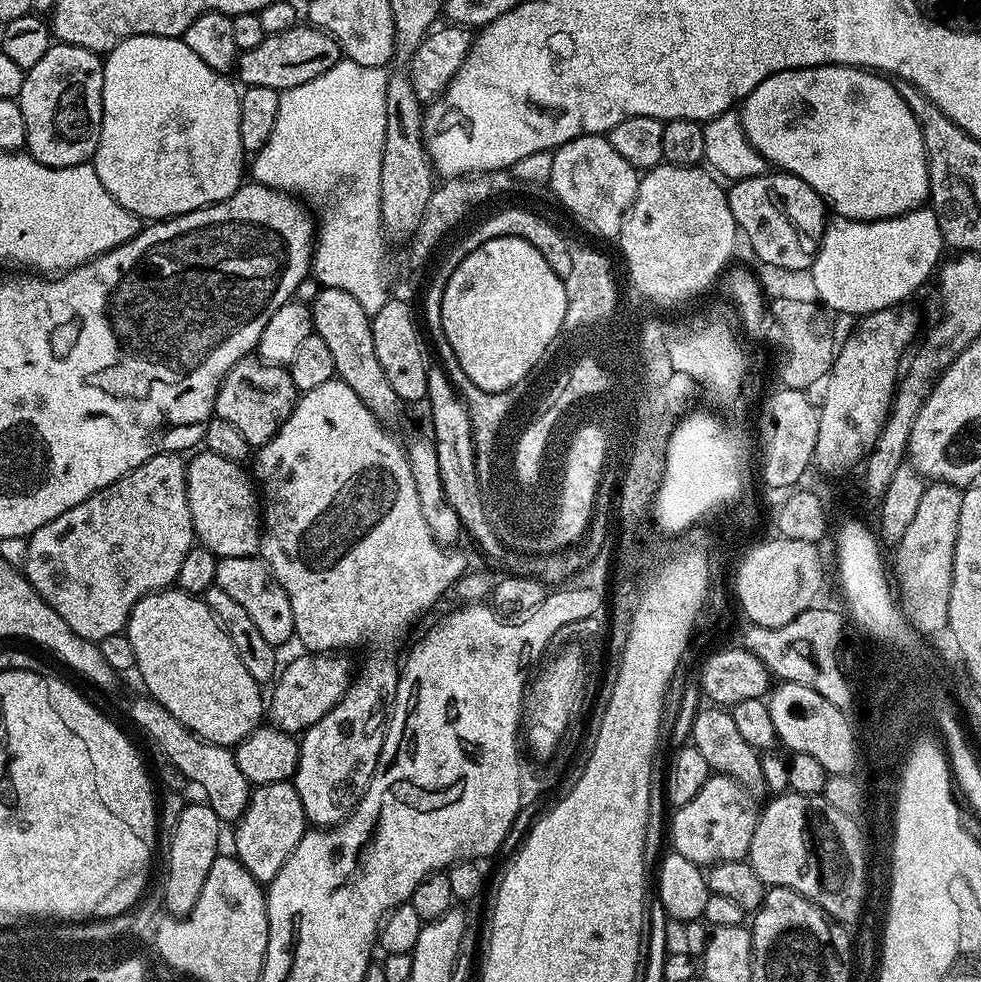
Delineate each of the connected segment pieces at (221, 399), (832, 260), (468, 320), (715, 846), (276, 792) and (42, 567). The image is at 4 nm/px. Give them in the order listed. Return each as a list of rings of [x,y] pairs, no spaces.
[[[259,358],[239,360],[225,374],[216,395],[215,419],[230,422],[250,446],[259,446],[268,441],[286,422],[298,399],[298,393],[292,381],[291,371],[279,364],[265,364]]]
[[[928,206],[885,220],[836,218],[833,221],[825,227],[824,237],[810,264],[818,301],[833,313],[845,312],[848,316],[863,318],[871,312],[911,301],[908,299],[931,276],[933,279],[946,252],[938,218]]]
[[[513,236],[494,238],[478,250],[466,254],[462,262],[450,274],[444,292],[440,295],[440,317],[442,330],[450,350],[454,350],[454,358],[458,358],[458,366],[466,370],[466,378],[487,392],[506,390],[514,386],[521,378],[530,375],[534,365],[534,354],[548,344],[550,332],[556,332],[556,324],[560,324],[560,316],[568,311],[564,276],[538,254],[538,250],[530,242]]]
[[[719,774],[709,775],[708,781],[698,794],[694,794],[694,798],[690,798],[690,802],[686,802],[686,806],[675,809],[672,816],[672,834],[670,830],[671,847],[682,858],[690,858],[690,862],[701,866],[711,866],[722,862],[723,860],[743,861],[750,850],[750,838],[754,838],[754,826],[758,815],[758,804],[743,786],[732,780],[729,776],[721,776]]]
[[[283,780],[253,787],[252,797],[248,799],[246,810],[240,815],[240,819],[235,821],[234,828],[236,828],[236,837],[233,838],[232,844],[236,847],[234,855],[240,865],[259,882],[273,880],[306,831],[302,800],[298,798],[295,783]]]
[[[181,453],[158,454],[110,486],[90,494],[86,502],[70,506],[66,514],[58,514],[54,522],[46,522],[46,526],[27,537],[29,557],[35,560],[36,556],[36,593],[56,611],[58,618],[65,620],[74,634],[99,642],[102,638],[110,638],[110,634],[124,632],[130,610],[134,610],[140,599],[176,584],[178,569],[194,546],[187,470]]]

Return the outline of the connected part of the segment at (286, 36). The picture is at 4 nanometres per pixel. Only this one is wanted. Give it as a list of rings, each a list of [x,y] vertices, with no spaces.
[[[297,26],[282,34],[265,35],[254,50],[240,52],[234,65],[235,75],[240,75],[241,85],[270,86],[277,90],[302,86],[302,82],[310,82],[310,78],[318,78],[318,74],[326,74],[330,66],[342,59],[338,42],[330,34],[311,26]]]

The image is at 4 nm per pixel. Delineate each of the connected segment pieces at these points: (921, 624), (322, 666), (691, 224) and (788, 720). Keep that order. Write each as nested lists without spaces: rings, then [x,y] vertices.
[[[929,483],[906,534],[902,534],[900,543],[894,548],[894,584],[898,589],[898,603],[904,609],[906,619],[921,634],[943,633],[948,626],[954,542],[958,534],[958,514],[962,510],[963,497],[963,491],[955,484]]]
[[[310,651],[300,655],[304,656],[294,657],[285,668],[283,665],[279,669],[271,685],[272,696],[270,692],[266,700],[266,716],[271,727],[293,734],[302,734],[317,724],[343,698],[354,675],[354,664],[352,668],[351,662],[344,657],[347,655]]]
[[[662,162],[640,176],[636,197],[620,227],[618,243],[624,255],[624,264],[628,267],[627,279],[631,287],[648,293],[652,306],[676,308],[702,295],[712,283],[713,287],[721,279],[733,263],[736,236],[738,229],[734,214],[730,214],[728,194],[717,177],[704,166],[678,166]]]
[[[780,682],[771,689],[767,701],[777,741],[781,745],[785,744],[789,753],[801,752],[802,754],[810,754],[810,758],[818,758],[818,762],[822,762],[822,766],[829,774],[848,774],[853,771],[852,767],[857,767],[858,740],[854,735],[853,726],[851,728],[848,725],[848,720],[844,717],[847,715],[830,702],[826,702],[826,698],[822,698],[822,694],[818,694],[818,690],[810,690],[810,686],[802,686],[801,684]]]

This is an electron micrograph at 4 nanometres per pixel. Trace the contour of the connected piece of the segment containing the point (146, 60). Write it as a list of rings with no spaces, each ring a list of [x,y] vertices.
[[[135,36],[126,38],[114,51],[103,57],[104,77],[102,78],[102,130],[98,150],[94,157],[96,173],[102,178],[102,186],[110,190],[110,194],[125,208],[139,216],[144,222],[163,222],[173,216],[181,216],[199,208],[209,208],[212,204],[221,204],[234,194],[246,180],[246,153],[242,146],[242,134],[238,132],[240,118],[241,89],[228,81],[229,77],[222,72],[216,72],[182,38],[175,36]]]

